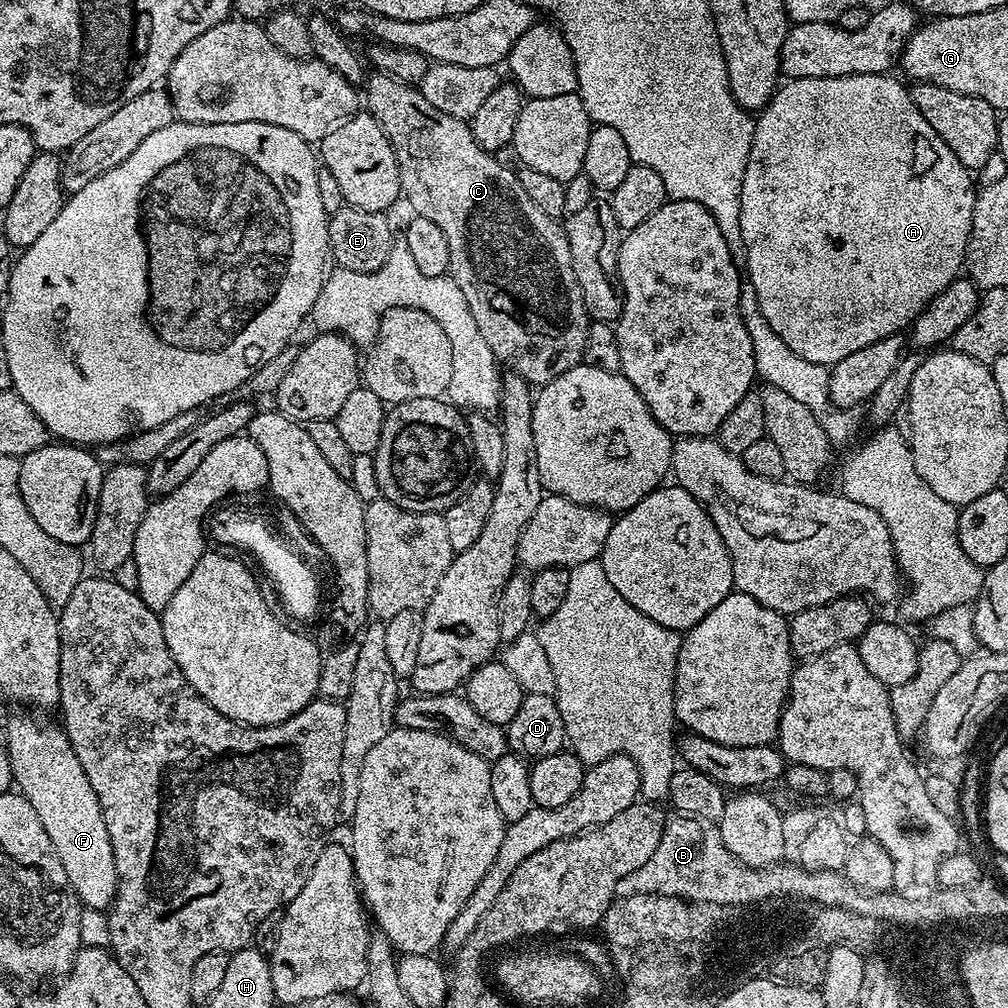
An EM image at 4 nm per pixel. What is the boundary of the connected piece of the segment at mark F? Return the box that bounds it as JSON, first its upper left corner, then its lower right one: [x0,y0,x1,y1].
[6,716,116,909]

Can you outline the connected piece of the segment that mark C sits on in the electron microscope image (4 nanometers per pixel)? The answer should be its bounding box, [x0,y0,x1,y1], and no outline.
[366,71,590,386]

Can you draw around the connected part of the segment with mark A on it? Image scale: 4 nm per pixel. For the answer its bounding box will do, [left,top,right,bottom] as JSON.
[740,74,976,366]

